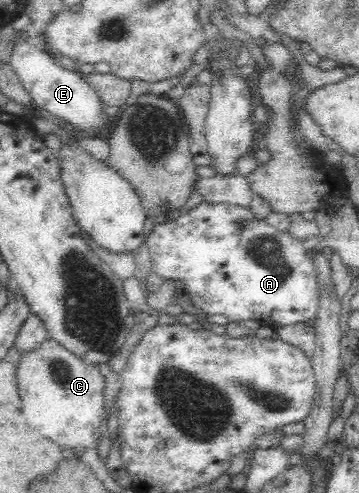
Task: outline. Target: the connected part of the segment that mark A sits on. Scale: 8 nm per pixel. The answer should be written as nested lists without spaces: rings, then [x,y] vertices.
[[[202,202],[188,211],[181,210],[174,215],[166,215],[165,213],[158,212],[155,214],[155,217],[157,220],[152,228],[152,232],[150,232],[147,239],[145,239],[150,252],[151,270],[157,272],[165,281],[170,279],[173,281],[181,281],[185,286],[185,292],[190,296],[191,302],[206,315],[222,314],[227,317],[229,322],[258,319],[274,326],[306,323],[316,316],[316,310],[318,310],[319,306],[318,292],[320,292],[320,289],[318,289],[318,285],[316,284],[316,271],[312,266],[313,256],[310,255],[304,246],[302,246],[302,243],[294,238],[288,231],[278,230],[270,226],[265,219],[257,219],[249,207],[232,205],[226,202]]]

